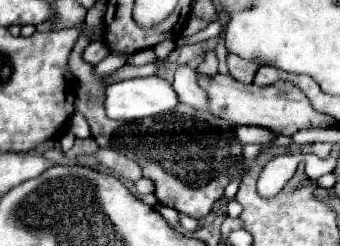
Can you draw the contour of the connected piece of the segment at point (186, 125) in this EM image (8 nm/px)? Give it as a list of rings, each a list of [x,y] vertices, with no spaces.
[[[83,36],[77,40],[77,44],[71,52],[71,58],[69,58],[69,68],[71,68],[73,76],[79,80],[75,112],[85,116],[95,142],[101,148],[111,148],[111,150],[117,150],[117,152],[125,154],[127,158],[133,158],[143,168],[143,176],[149,178],[155,184],[155,198],[163,206],[169,206],[169,208],[173,208],[181,214],[197,218],[197,220],[205,218],[207,212],[211,212],[213,204],[223,196],[225,186],[235,178],[243,178],[243,174],[245,174],[243,144],[233,134],[233,126],[229,122],[209,114],[207,110],[193,110],[185,104],[179,104],[177,108],[169,110],[169,114],[159,114],[155,118],[155,122],[117,122],[117,120],[109,120],[105,116],[105,110],[103,110],[105,82],[103,82],[103,78],[93,76],[93,66],[91,64],[81,60],[81,52],[87,44],[89,44],[89,40],[83,38]]]

